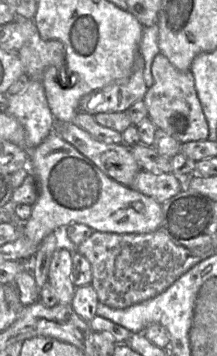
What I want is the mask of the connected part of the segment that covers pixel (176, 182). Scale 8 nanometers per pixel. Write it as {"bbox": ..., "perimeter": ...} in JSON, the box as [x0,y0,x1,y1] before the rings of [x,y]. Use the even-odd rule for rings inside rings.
{"bbox":[130,170,185,204],"perimeter":[[[140,170],[130,188],[154,198],[160,204],[184,189],[185,180],[173,173],[154,174]]]}

